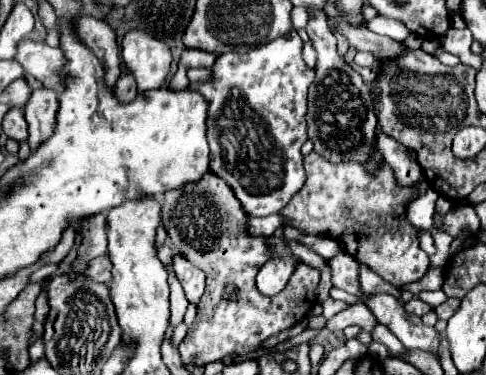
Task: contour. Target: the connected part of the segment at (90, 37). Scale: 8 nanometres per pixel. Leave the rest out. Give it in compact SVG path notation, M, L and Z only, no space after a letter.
M85 16L77 24L79 38L95 52L95 56L103 62L105 66L105 80L109 86L113 86L121 74L121 56L119 56L119 46L117 46L117 34L115 30L107 24L103 18L93 18Z

